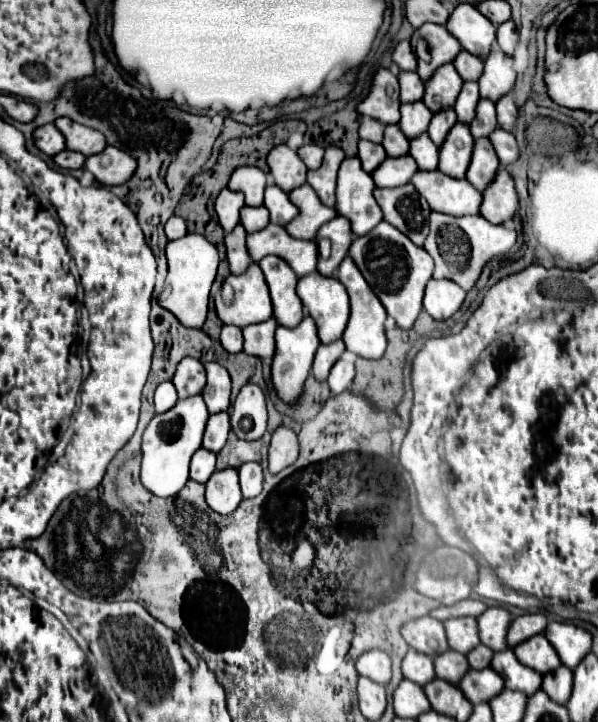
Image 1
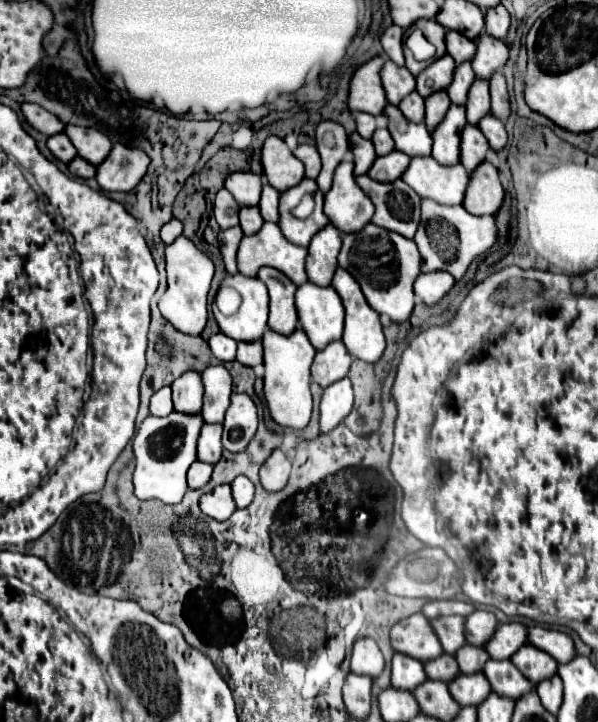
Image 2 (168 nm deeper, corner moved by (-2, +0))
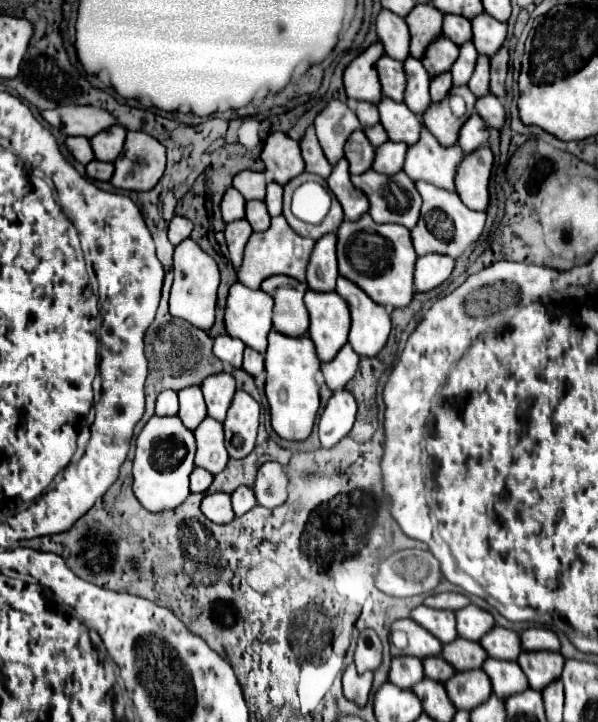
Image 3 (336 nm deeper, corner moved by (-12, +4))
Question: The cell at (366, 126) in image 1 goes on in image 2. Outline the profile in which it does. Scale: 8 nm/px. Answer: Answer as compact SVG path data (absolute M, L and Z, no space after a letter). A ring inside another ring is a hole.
M358 112L356 114L356 124L358 124L358 134L362 138L370 138L376 130L376 118L366 114L366 112Z

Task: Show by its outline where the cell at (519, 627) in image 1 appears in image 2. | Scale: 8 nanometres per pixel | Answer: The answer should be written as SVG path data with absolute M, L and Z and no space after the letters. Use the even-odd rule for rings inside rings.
M500 624L484 650L494 660L508 660L520 646L526 644L526 628L522 624Z

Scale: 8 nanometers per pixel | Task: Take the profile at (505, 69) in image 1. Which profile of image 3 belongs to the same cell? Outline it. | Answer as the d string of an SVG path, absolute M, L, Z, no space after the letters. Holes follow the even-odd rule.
M482 14L480 18L472 20L472 44L476 46L478 54L492 58L500 46L504 46L508 28L502 22L496 22L490 14Z

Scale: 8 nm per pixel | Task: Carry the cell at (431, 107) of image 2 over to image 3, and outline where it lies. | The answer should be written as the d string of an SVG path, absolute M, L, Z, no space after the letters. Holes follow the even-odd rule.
M450 72L432 78L432 82L430 82L432 102L442 102L442 100L448 96L450 88L452 88L452 76L450 76Z

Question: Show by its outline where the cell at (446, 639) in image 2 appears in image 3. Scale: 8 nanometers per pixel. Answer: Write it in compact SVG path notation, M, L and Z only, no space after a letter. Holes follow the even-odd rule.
M418 606L410 614L418 624L422 624L428 632L432 632L442 644L450 644L458 638L456 630L456 614L450 610L434 610L428 606Z

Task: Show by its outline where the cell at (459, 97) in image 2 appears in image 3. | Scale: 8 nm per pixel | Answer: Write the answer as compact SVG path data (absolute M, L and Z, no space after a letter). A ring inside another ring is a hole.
M466 42L464 46L460 46L460 56L450 70L450 74L454 78L454 86L466 86L468 84L468 80L474 74L474 68L476 68L476 58L478 58L478 52L476 52L472 42Z

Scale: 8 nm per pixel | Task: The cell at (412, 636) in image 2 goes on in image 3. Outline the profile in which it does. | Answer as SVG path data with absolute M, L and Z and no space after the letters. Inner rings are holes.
M402 618L396 620L392 624L392 630L404 630L408 634L408 646L404 650L392 648L392 654L408 654L408 656L415 656L416 658L428 658L428 656L440 656L444 644L430 634L426 628L422 628L418 622L414 622L412 618Z

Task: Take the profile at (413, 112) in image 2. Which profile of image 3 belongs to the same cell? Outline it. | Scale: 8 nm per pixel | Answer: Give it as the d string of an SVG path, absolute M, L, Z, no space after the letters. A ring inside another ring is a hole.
M408 56L404 60L404 70L408 74L408 88L406 88L406 96L404 96L404 104L418 116L422 116L428 106L432 104L430 100L430 76L428 72L424 70L422 62Z

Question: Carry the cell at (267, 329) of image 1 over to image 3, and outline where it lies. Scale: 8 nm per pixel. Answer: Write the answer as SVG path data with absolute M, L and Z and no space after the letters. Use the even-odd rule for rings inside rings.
M246 348L244 350L244 364L242 364L244 370L248 370L248 374L252 376L258 376L264 372L264 356L252 348Z

